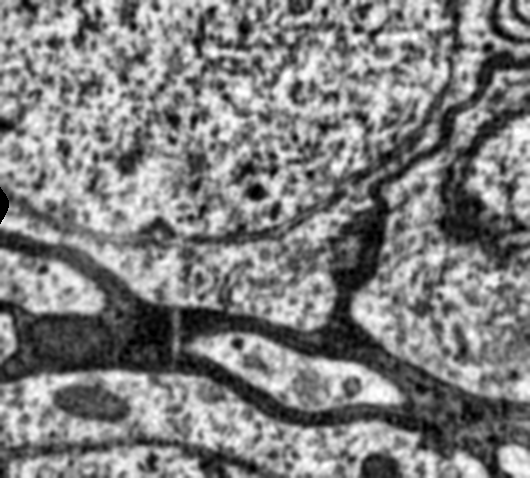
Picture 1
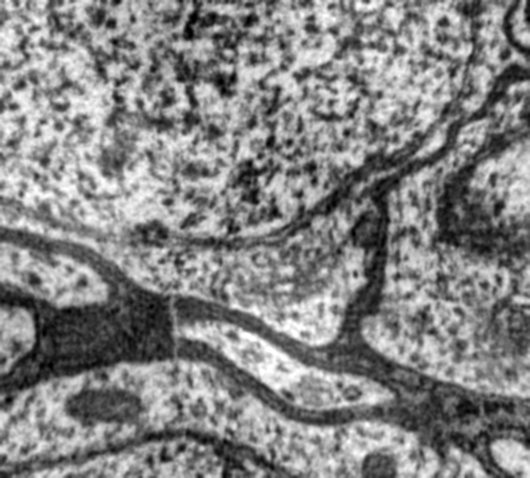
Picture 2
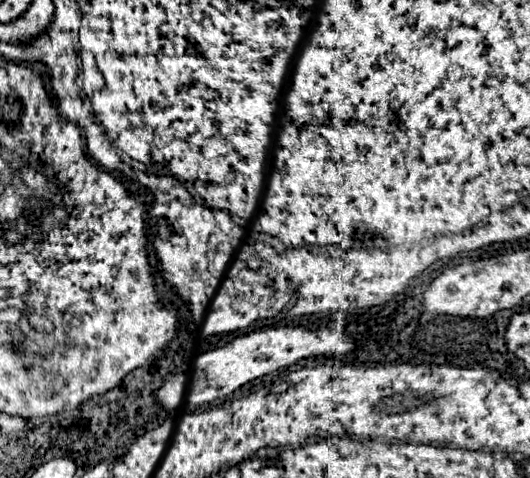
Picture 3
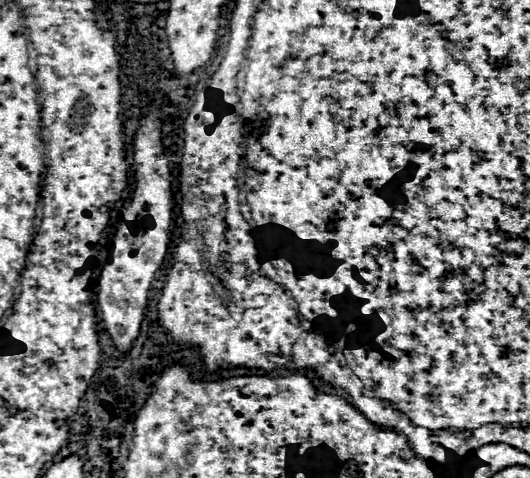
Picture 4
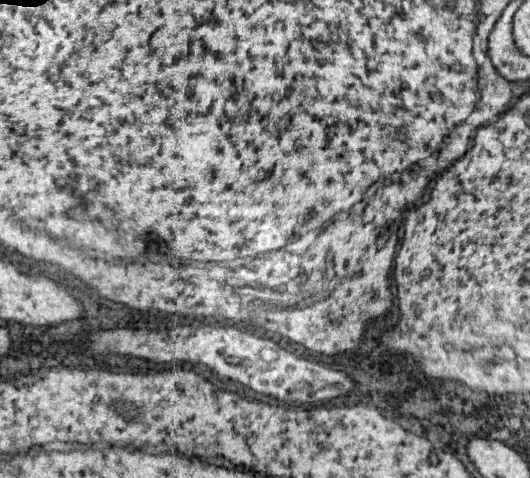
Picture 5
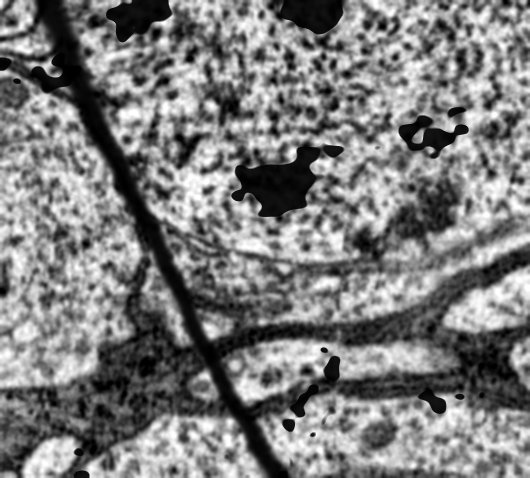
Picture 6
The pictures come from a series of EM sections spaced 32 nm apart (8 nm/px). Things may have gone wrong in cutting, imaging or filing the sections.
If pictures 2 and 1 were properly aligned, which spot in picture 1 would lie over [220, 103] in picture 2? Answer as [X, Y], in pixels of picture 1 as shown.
[221, 107]

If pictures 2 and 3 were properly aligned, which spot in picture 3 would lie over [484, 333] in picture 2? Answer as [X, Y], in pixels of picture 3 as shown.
[48, 330]

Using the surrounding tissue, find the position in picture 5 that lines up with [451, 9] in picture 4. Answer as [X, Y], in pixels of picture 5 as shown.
[49, 49]

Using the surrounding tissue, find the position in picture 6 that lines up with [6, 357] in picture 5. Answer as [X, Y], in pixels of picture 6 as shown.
[507, 375]

